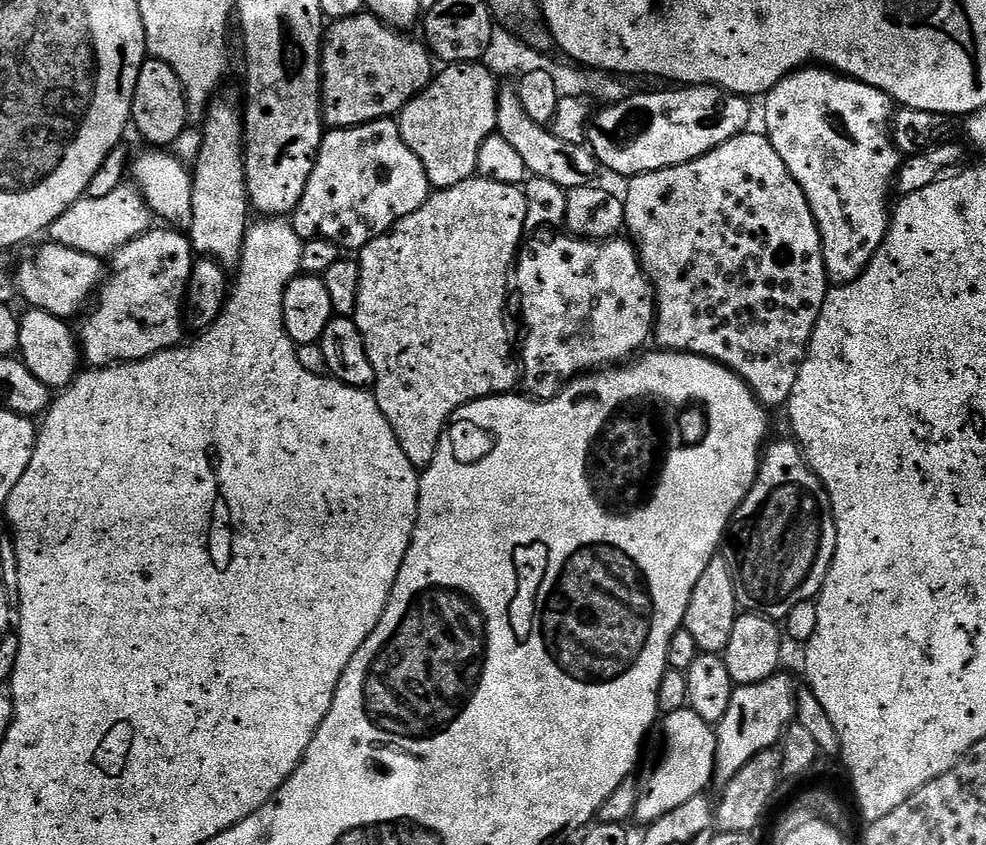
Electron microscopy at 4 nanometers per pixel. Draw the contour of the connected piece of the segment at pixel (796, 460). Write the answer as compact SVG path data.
M773 439L763 449L756 481L732 515L730 525L737 605L773 618L787 618L798 602L815 600L830 570L829 557L820 553L824 520L826 524L824 484L812 472L795 439L787 439Z

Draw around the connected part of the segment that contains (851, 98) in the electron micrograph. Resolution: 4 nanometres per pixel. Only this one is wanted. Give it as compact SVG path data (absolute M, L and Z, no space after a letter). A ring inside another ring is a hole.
M809 66L799 68L792 72L778 86L774 86L763 97L764 103L764 125L763 131L766 133L768 141L778 150L778 158L786 162L786 170L790 170L792 177L802 186L806 198L810 202L810 210L816 219L816 225L822 238L822 250L824 251L824 265L828 271L828 279L833 285L849 284L852 280L857 280L866 270L866 266L874 258L874 254L882 246L882 242L888 233L890 225L890 204L888 208L888 195L893 195L896 174L900 170L902 163L902 153L896 148L895 142L890 135L890 125L894 115L894 102L882 90L870 86L861 80L855 80L853 76L842 76L839 72L833 72L832 69L823 66Z

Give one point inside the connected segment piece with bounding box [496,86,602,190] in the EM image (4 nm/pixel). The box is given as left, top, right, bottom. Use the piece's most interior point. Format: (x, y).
(570, 165)

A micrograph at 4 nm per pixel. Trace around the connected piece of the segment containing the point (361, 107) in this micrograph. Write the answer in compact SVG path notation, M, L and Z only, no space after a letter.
M361 14L359 16L348 16L345 20L335 21L327 29L324 41L324 79L320 86L320 103L322 105L325 125L329 129L356 128L360 124L369 124L375 120L386 120L395 117L420 91L432 83L434 79L434 67L432 68L432 64L434 65L433 53L423 39L417 38L415 40L412 34L405 34L403 31L392 28L389 24L384 24L374 15Z

